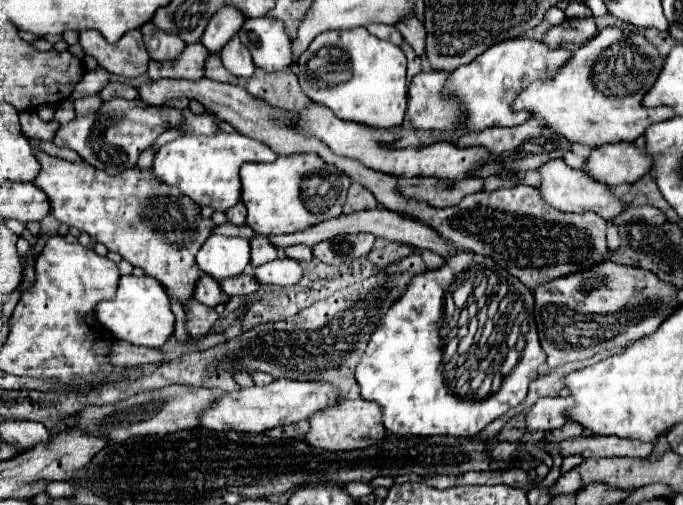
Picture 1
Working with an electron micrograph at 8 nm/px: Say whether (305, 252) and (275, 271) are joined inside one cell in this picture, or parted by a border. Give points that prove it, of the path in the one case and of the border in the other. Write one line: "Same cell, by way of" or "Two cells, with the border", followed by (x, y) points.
Two cells, with the border (282, 255), (290, 257), (291, 259), (295, 259), (295, 261), (300, 261), (302, 264)

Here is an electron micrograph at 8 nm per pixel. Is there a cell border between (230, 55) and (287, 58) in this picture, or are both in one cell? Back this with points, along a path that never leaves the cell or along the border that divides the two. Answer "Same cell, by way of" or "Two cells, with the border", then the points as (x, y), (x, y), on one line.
Two cells, with the border (238, 34), (239, 39), (243, 42), (243, 45), (248, 46), (248, 50), (251, 52), (253, 63), (255, 63), (256, 68)

